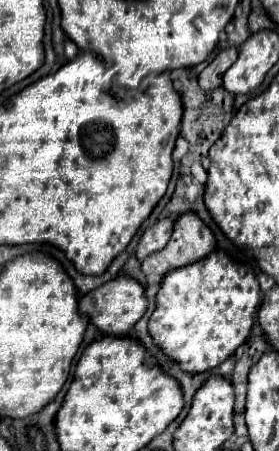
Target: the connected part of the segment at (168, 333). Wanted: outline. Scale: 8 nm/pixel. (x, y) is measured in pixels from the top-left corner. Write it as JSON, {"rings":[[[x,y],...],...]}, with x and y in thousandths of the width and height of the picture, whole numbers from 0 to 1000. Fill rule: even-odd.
{"rings":[[[774,552],[746,570],[688,588],[624,596],[588,614],[573,645],[559,654],[559,685],[530,712],[530,729],[552,756],[588,774],[588,783],[645,805],[652,823],[724,827],[803,805],[889,752],[896,729],[910,721],[925,672],[932,672],[932,636],[910,592],[896,583],[846,583],[810,557]]]}

